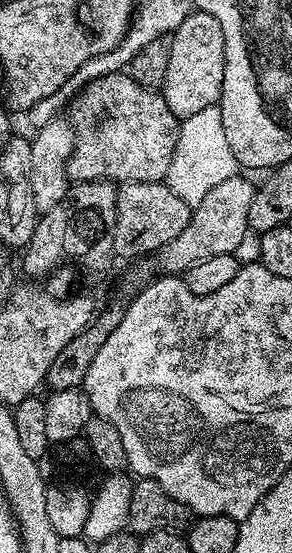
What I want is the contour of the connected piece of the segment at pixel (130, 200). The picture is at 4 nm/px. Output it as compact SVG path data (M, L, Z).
M167 182L159 183L121 183L116 192L116 220L112 230L112 250L117 256L125 255L132 259L135 255L151 256L157 251L161 251L192 219L192 208L182 197L177 197L175 193L170 193Z

